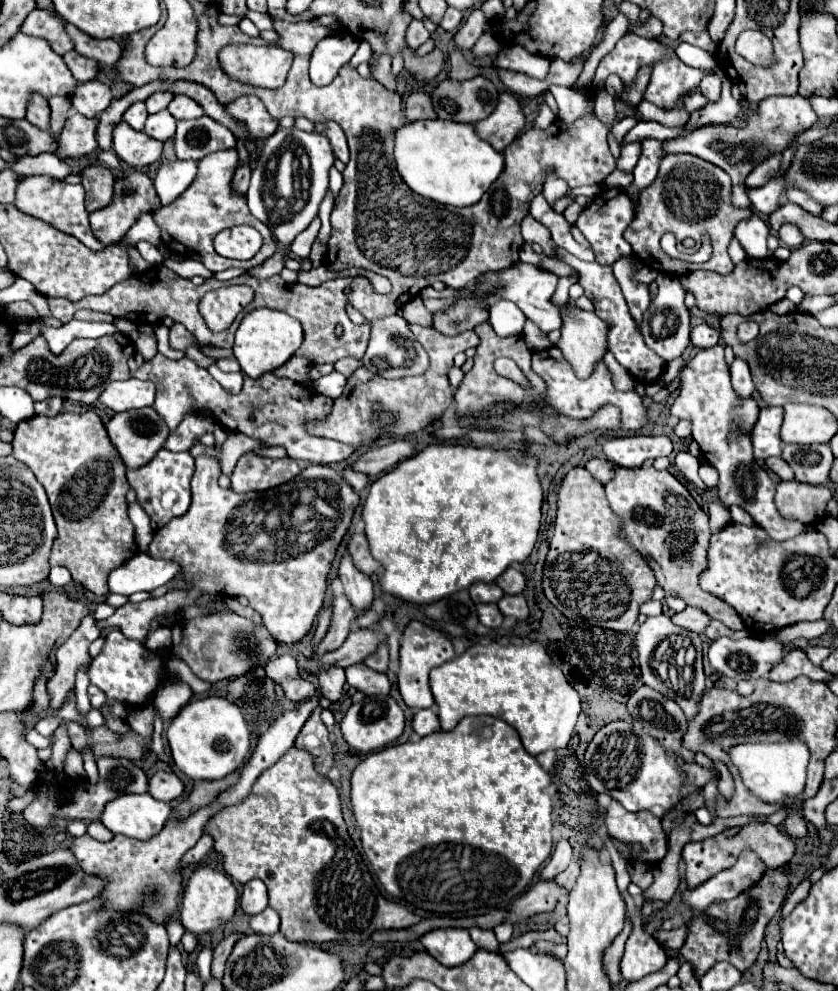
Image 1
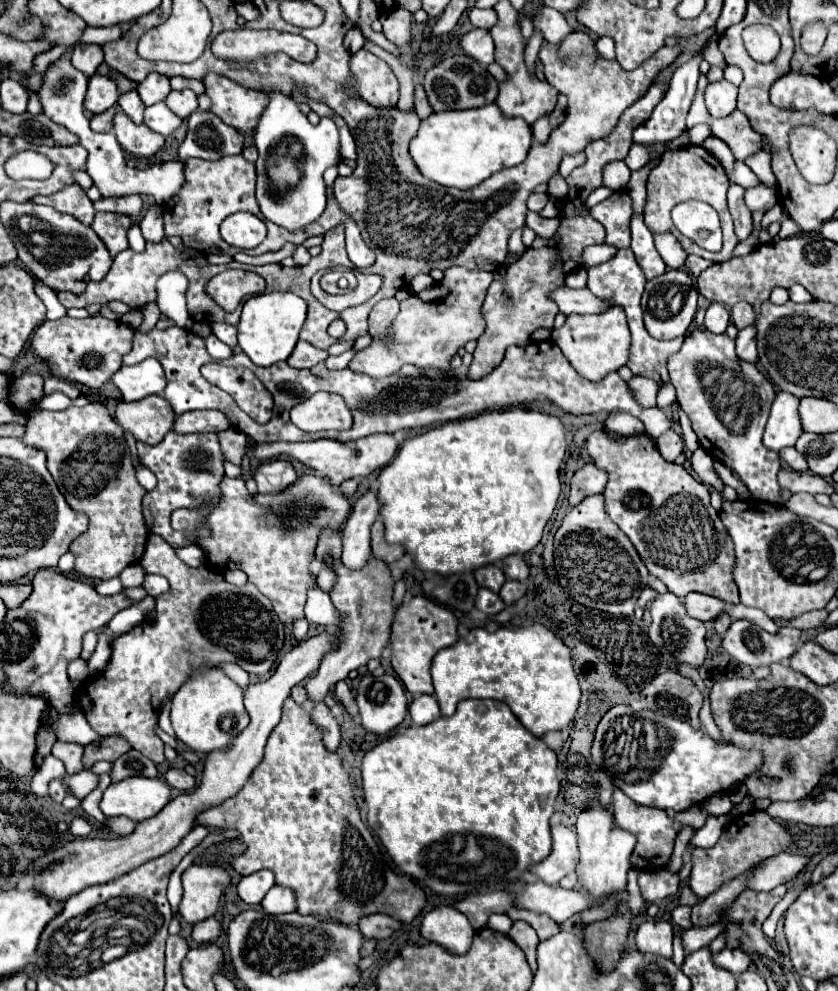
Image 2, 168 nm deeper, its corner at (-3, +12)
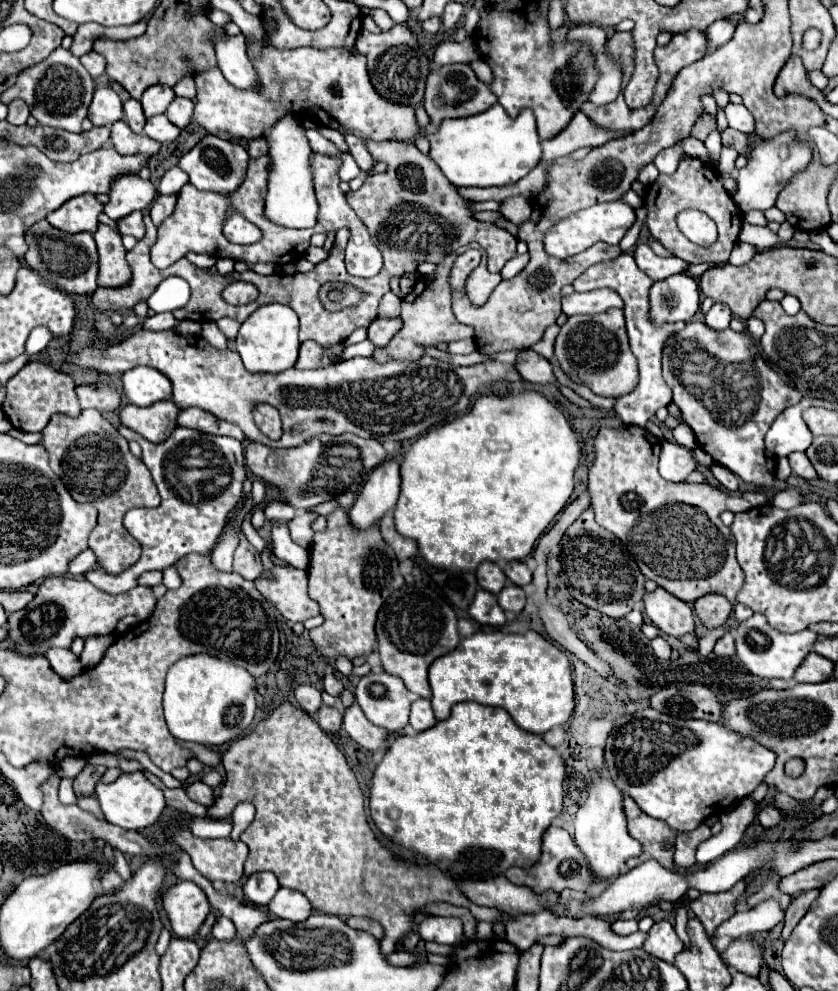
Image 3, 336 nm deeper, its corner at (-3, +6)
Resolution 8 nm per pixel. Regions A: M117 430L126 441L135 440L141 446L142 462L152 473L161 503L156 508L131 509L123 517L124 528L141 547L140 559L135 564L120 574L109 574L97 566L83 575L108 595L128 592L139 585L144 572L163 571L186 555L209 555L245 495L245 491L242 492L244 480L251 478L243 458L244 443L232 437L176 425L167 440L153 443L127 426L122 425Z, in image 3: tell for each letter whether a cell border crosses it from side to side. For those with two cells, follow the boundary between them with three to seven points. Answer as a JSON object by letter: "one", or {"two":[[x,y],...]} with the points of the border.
{"A":"one"}

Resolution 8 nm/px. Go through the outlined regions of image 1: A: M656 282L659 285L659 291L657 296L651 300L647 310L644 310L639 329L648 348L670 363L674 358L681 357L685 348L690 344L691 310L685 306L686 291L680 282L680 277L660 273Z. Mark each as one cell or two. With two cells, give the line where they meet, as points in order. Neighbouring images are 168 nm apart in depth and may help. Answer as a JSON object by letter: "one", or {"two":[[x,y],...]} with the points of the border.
{"A":"one"}

